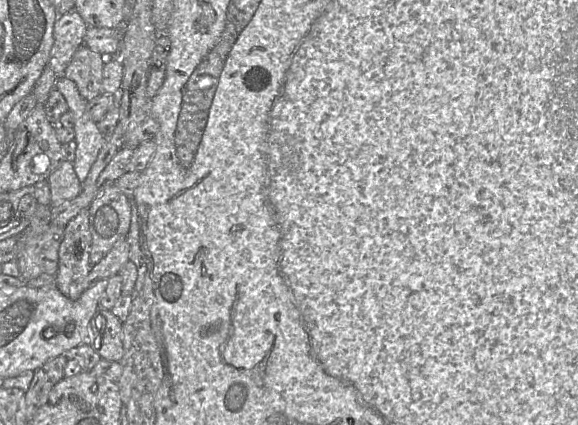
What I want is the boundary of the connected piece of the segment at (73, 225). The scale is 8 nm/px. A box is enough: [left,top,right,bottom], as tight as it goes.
[57,207,91,300]

